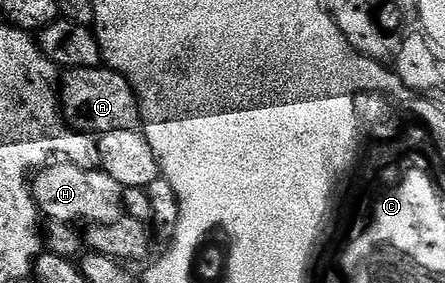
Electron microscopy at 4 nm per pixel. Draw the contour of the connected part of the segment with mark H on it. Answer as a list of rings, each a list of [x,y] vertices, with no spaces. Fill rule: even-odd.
[[[68,159],[60,163],[49,163],[32,178],[31,188],[38,210],[50,221],[71,226],[76,226],[77,221],[85,221],[86,226],[114,225],[120,217],[125,216],[123,195],[126,190],[101,167],[80,169]]]

